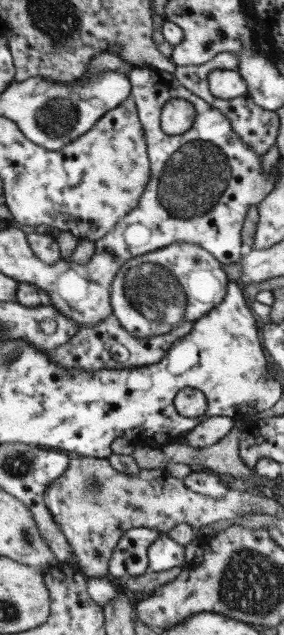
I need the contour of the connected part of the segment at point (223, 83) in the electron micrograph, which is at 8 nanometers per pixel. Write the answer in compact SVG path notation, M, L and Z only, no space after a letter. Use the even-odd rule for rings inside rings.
M213 68L207 74L207 86L209 86L209 92L221 100L233 100L247 94L247 84L237 70Z

